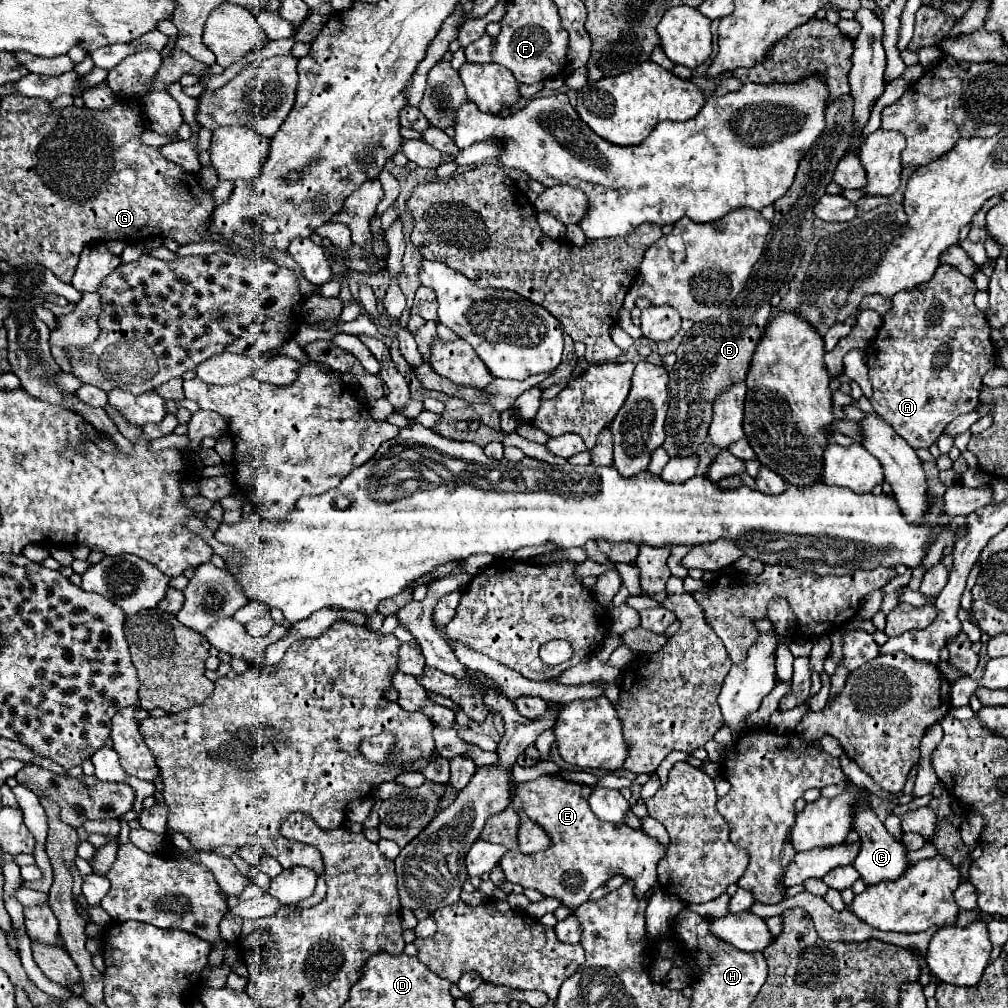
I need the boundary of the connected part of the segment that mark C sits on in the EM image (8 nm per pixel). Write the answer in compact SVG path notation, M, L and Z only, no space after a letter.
M845 777L845 781L837 783L837 785L831 785L831 787L823 787L821 789L821 795L823 797L837 797L845 791L849 791L851 787L855 787L855 795L857 795L857 801L855 801L855 811L853 811L853 831L859 833L861 837L861 849L859 849L859 855L855 857L853 861L853 867L859 871L859 875L865 879L865 885L873 885L873 883L879 883L879 881L885 881L885 879L895 879L899 877L899 873L903 873L903 869L909 865L909 861L905 859L905 853L907 849L895 841L883 821L877 817L877 813L871 809L871 803L869 803L869 797L871 797L871 791L865 789L865 787L857 787L855 783L849 781L849 777Z

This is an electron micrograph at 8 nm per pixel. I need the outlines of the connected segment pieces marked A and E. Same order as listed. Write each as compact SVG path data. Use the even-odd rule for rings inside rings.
M939 265L933 279L923 283L923 285L917 285L913 287L911 291L899 291L893 295L891 299L891 309L883 315L883 325L873 341L873 345L869 347L869 353L867 353L867 367L869 367L869 381L873 385L873 395L871 395L871 405L873 409L891 425L895 427L895 431L913 447L913 449L919 449L919 447L931 447L933 443L937 443L937 439L941 437L943 429L947 427L947 423L951 423L955 417L963 415L963 413L971 413L975 411L975 407L979 405L979 389L981 389L981 379L983 375L995 367L995 345L991 341L991 327L987 325L987 319L985 319L985 313L981 309L975 307L973 303L973 297L975 297L975 283L971 277L959 273L953 265Z
M541 775L535 781L517 783L509 807L491 815L481 833L483 841L507 847L507 853L501 857L501 869L509 883L557 897L569 909L577 909L585 903L591 891L607 883L615 873L635 881L637 897L649 893L649 887L657 883L657 863L665 855L665 849L657 843L657 839L643 831L635 831L629 825L599 821L589 809L591 793L593 789L589 785L565 781L559 775ZM519 811L541 825L549 835L551 845L545 851L525 855L519 849Z

